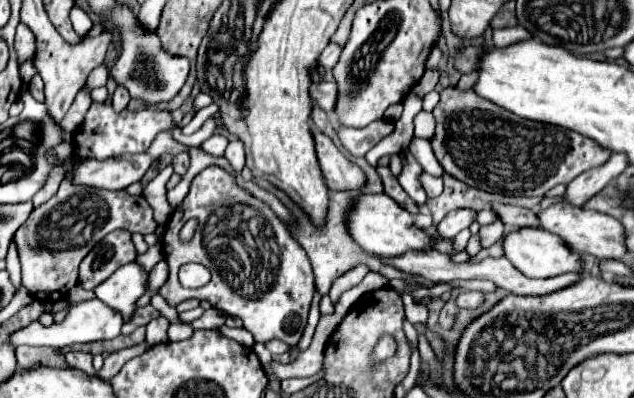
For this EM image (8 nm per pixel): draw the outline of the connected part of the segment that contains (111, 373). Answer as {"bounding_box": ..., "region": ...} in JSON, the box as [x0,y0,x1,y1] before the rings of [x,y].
{"bounding_box":[97,342,149,381],"region":[[[143,342],[131,347],[131,349],[123,349],[123,351],[111,353],[111,355],[105,359],[103,367],[97,371],[97,375],[103,377],[103,379],[107,379],[107,381],[111,381],[111,379],[121,371],[121,367],[123,367],[129,359],[133,359],[133,357],[137,357],[137,355],[142,355],[147,349],[149,349],[149,345]]]}

